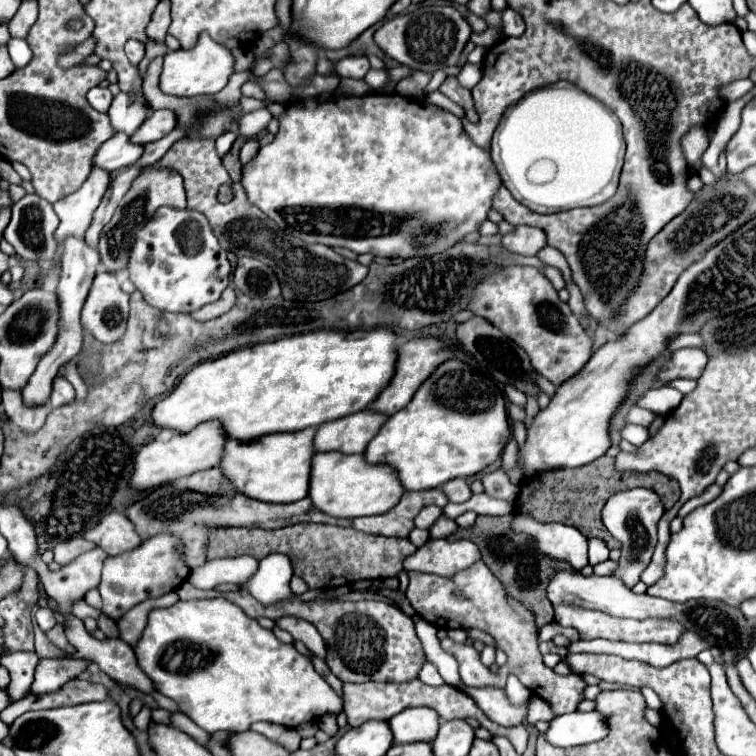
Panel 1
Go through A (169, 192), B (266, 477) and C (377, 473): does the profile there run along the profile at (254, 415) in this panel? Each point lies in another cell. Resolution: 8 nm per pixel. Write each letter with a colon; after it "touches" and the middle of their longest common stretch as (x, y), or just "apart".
A: apart
B: touches (269, 434)
C: apart

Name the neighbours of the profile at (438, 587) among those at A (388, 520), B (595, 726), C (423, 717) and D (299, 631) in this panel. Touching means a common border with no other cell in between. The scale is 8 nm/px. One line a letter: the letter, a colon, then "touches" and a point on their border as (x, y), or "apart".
A: apart
B: touches (566, 713)
C: apart
D: apart

